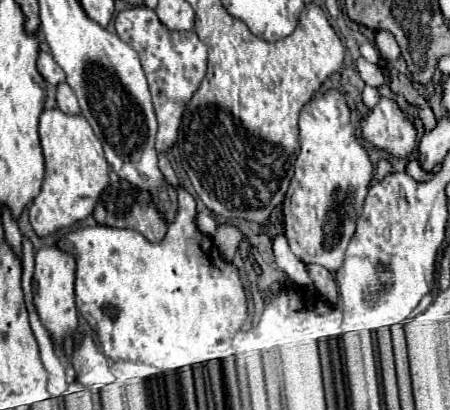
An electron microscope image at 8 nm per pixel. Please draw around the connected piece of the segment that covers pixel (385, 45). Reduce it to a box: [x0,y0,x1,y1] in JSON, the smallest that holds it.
[376,30,400,62]

